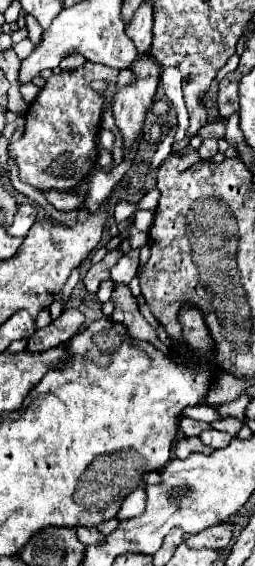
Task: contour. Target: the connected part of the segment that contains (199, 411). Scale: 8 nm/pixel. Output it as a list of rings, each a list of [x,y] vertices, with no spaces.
[[[206,405],[187,407],[183,410],[182,415],[184,417],[192,418],[194,420],[205,421],[208,423],[226,418],[219,414],[212,407]]]

